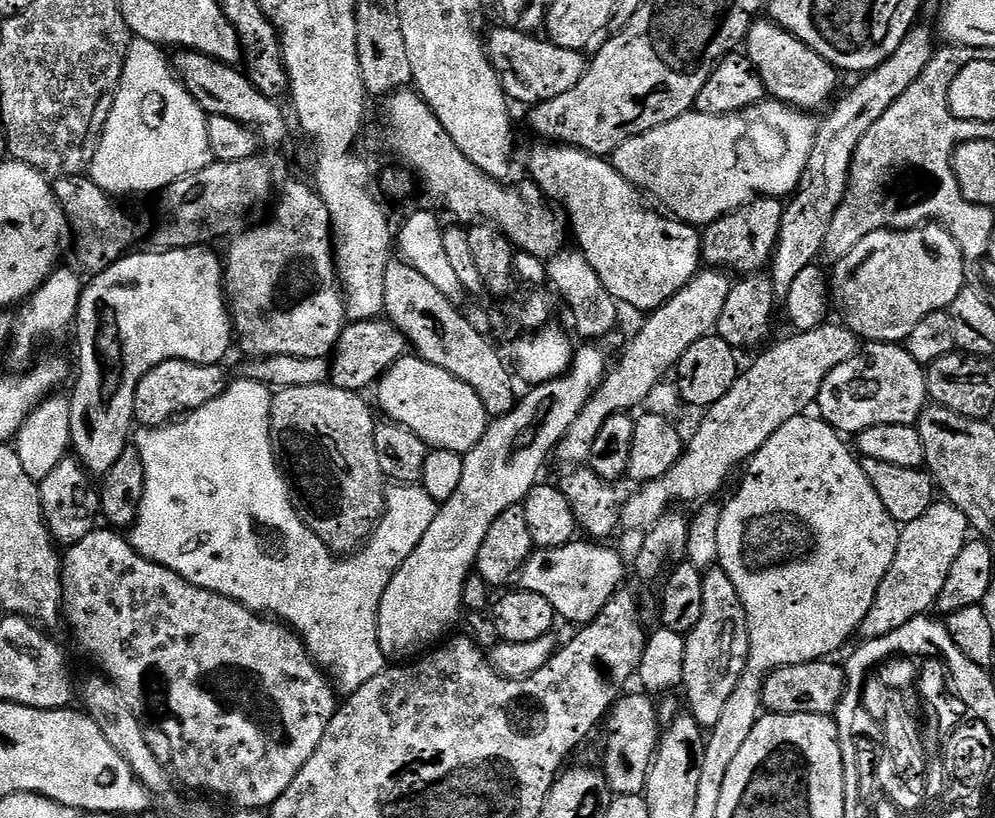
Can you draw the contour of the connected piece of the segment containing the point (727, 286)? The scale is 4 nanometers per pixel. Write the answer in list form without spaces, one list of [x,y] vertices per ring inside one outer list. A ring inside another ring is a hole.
[[[701,270],[674,298],[670,298],[655,312],[647,313],[640,333],[628,344],[620,365],[613,367],[604,377],[599,388],[593,392],[586,406],[574,418],[573,425],[567,434],[559,441],[556,447],[556,456],[572,465],[580,466],[587,463],[590,451],[593,450],[594,440],[598,436],[603,424],[611,416],[620,412],[631,413],[652,391],[656,383],[664,376],[664,371],[669,371],[670,366],[676,365],[704,336],[713,335],[716,331],[718,317],[722,314],[722,306],[726,306],[726,298],[730,294],[733,281],[728,280],[729,273],[724,270]],[[616,368],[616,369],[615,369]]]

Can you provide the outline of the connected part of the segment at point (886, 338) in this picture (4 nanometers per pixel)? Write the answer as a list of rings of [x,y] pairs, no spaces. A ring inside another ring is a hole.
[[[928,222],[923,226],[915,228],[904,228],[903,230],[881,230],[878,232],[868,232],[858,242],[858,246],[854,246],[854,250],[850,250],[850,254],[846,254],[846,258],[835,261],[834,267],[830,272],[830,296],[834,301],[834,308],[840,311],[839,319],[850,329],[853,334],[864,342],[883,342],[885,344],[894,344],[903,342],[910,334],[910,330],[914,330],[914,326],[918,326],[918,322],[922,322],[922,318],[926,318],[926,314],[934,314],[935,312],[943,312],[951,309],[954,298],[958,298],[958,294],[964,291],[966,281],[964,281],[964,269],[966,263],[963,258],[962,250],[958,243],[951,237],[943,223]]]

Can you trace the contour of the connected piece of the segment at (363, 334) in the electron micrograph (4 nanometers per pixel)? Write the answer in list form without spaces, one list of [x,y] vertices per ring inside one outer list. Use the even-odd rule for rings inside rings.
[[[377,318],[347,323],[342,334],[339,336],[336,347],[332,350],[330,357],[330,382],[335,388],[361,393],[365,391],[364,388],[368,386],[369,388],[373,387],[385,372],[388,372],[390,366],[407,353],[407,350],[408,343],[405,336],[385,319]]]

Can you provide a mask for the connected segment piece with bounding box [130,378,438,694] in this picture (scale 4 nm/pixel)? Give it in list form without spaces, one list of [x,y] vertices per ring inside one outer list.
[[[243,378],[233,379],[222,395],[214,398],[214,402],[206,402],[198,410],[187,413],[183,418],[177,419],[170,424],[164,424],[161,428],[140,428],[134,436],[134,446],[142,454],[142,466],[146,466],[146,494],[142,494],[142,506],[138,510],[136,523],[130,529],[130,543],[132,549],[142,558],[146,558],[155,564],[166,566],[174,570],[182,580],[190,582],[199,588],[205,588],[211,592],[222,594],[226,598],[236,600],[242,606],[246,606],[252,612],[267,614],[277,621],[291,626],[298,633],[309,656],[316,661],[321,669],[330,670],[331,679],[335,687],[341,693],[351,694],[358,690],[370,678],[374,678],[386,667],[386,658],[382,654],[378,638],[378,610],[382,602],[382,594],[386,586],[390,586],[390,578],[394,578],[400,564],[414,554],[414,546],[422,542],[426,530],[430,530],[430,522],[434,522],[438,511],[438,502],[426,494],[426,490],[420,484],[397,484],[393,483],[386,492],[386,507],[384,516],[376,525],[376,531],[368,537],[362,550],[355,554],[337,558],[330,549],[302,522],[302,518],[292,505],[292,495],[288,492],[288,483],[280,472],[280,466],[276,462],[276,456],[272,452],[272,423],[270,422],[270,410],[272,409],[273,389],[267,388],[257,380]]]

